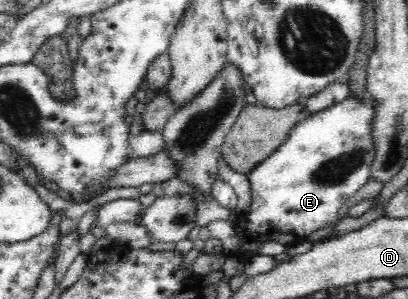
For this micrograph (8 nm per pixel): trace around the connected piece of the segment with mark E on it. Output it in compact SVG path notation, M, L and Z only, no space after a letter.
M347 96L343 101L311 114L307 119L297 122L289 135L269 157L253 167L247 174L250 182L251 206L249 211L235 215L233 218L236 235L241 239L238 249L233 254L226 253L226 258L236 257L241 260L259 254L258 245L277 241L286 247L307 240L313 232L332 227L341 206L353 197L369 181L371 163L375 159L371 123L375 117L373 98Z

